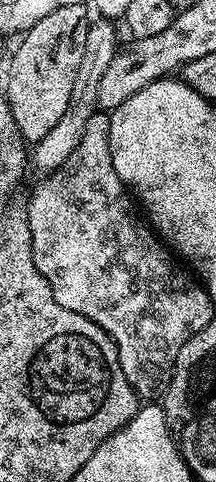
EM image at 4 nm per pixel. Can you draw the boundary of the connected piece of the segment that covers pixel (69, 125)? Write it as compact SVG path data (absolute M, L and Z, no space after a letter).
M93 19L89 22L87 31L87 47L83 47L83 59L79 63L79 71L75 75L75 87L71 87L71 103L67 103L67 111L63 111L63 119L51 127L43 139L39 139L31 149L31 165L44 171L52 171L61 166L71 155L79 143L79 139L87 123L98 112L97 92L101 86L103 75L107 67L111 67L111 59L117 54L119 42L117 42L117 29L112 20Z

